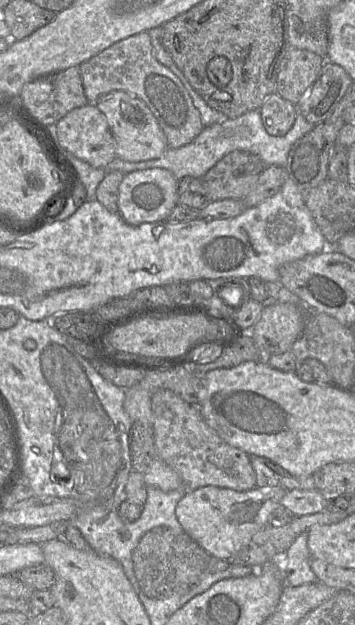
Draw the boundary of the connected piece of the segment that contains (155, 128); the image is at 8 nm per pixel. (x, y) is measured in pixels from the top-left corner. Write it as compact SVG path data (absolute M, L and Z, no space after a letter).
M111 91L95 103L105 115L116 142L116 156L129 162L146 161L160 157L167 149L166 136L149 107L135 95L125 91Z

